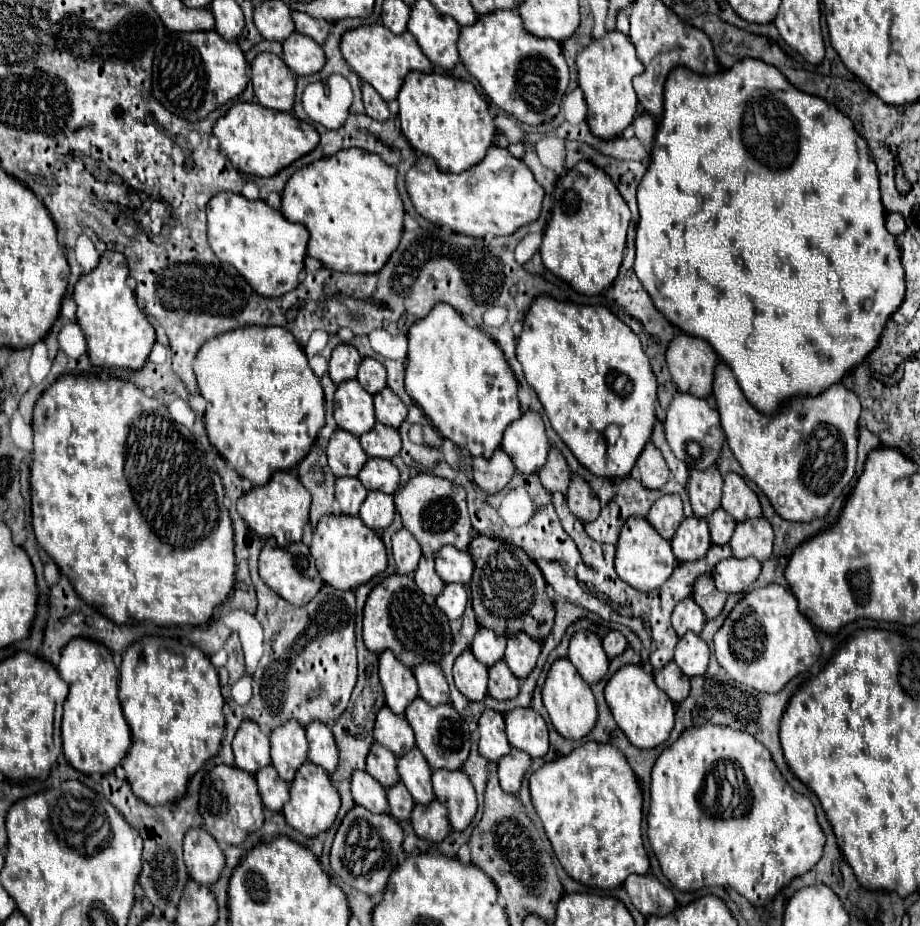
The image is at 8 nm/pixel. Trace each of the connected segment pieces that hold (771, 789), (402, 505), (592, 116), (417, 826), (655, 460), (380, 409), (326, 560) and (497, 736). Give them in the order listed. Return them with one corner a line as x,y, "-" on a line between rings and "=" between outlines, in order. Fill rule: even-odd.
720,724
684,730
656,760
650,782
648,840
658,856
662,874
676,888
734,888
754,906
766,906
792,878
812,870
826,842
812,802
782,778
766,746
752,734
=
412,474
410,480
394,492
394,502
404,528
422,544
422,548
436,552
442,546
452,544
458,550
466,550
472,526
466,508
466,490
462,486
430,474
=
618,30
606,32
602,38
594,38
576,56
576,68
578,68
578,84
588,104
586,122
590,126
590,132
598,138
608,138
608,140
616,138
618,134
622,134
626,126
632,124
634,108
638,112
638,98
632,88
632,78
638,76
642,64
636,58
634,44
626,34
=
434,800
426,806
416,804
412,810
412,818
410,818
414,832
420,838
432,840
432,842
440,842
446,838
446,834
450,832
450,822
448,822
448,810
442,802
=
652,442
646,444
636,466
640,470
640,480
646,488
662,488
668,482
670,470
668,470
660,450
=
388,386
382,388
378,394
374,394
374,408
376,408
376,420
390,428
398,428
408,414
404,402
=
326,514
326,518
320,518
310,544
310,554
316,560
320,578
338,590
354,590
376,574
384,572
388,566
382,540
374,530
366,528
358,516
=
484,710
478,718
478,752
486,760
498,760
510,752
510,744
504,732
504,716
496,710

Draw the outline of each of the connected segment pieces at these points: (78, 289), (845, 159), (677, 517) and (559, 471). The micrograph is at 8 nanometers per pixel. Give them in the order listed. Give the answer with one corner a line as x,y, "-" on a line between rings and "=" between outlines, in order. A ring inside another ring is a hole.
104,252
104,254
100,256
98,266
96,266
96,268
94,268
90,274
84,274
84,276
78,280
78,286
74,286
74,300
76,300
76,304
78,304
78,310
76,310
76,322
78,322
78,326
82,328
82,332
84,332
84,336
86,336
88,356
90,356
90,360
92,360
92,364
94,364
94,366
108,366
108,368
128,368
128,370
140,370
140,368
144,366
146,358
148,358
148,352
150,352
150,348
152,348
154,340
156,340
154,328
150,326
150,322
148,322
146,314
144,314
140,308
138,308
134,292
132,292
132,290
126,286
126,278
128,278
128,264
126,264
124,256
122,256
120,252
=
740,60
732,72
722,70
704,76
686,68
676,68
670,72
664,86
664,114
654,138
652,160
638,186
638,208
640,222
636,230
634,270
644,290
654,300
654,306
674,326
686,334
704,338
714,346
718,356
732,368
746,398
750,398
750,402
754,402
754,406
766,414
780,408
780,404
794,394
818,394
826,390
826,386
832,386
848,370
852,370
856,362
862,362
864,356
874,350
886,320
896,312
904,298
904,270
900,264
900,250
894,236
886,230
886,210
880,202
878,170
868,144
854,130
854,124
848,116
830,106
826,100
796,90
780,70
766,66
760,60
-
748,62
762,64
758,66
758,74
754,78
772,78
770,84
762,84
750,92
750,96
720,108
718,82
736,82
736,78
748,78
=
664,494
662,498
658,498
654,502
654,506
648,512
650,524
664,536
664,538
672,538
676,528
680,526
680,522
684,520
684,512
682,512
682,500
676,494
=
556,446
550,448
546,464
538,472
538,476
540,476
542,486
548,492
562,492
562,494
566,494
568,482
570,482
570,468
568,468
562,452

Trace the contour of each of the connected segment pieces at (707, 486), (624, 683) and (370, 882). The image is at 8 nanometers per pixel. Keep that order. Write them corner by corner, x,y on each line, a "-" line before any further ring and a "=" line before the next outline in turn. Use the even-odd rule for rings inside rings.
712,466
710,470
690,470
688,494
696,516
706,518
716,508
720,508
722,486
724,486
724,478
716,466
=
636,664
622,666
606,684
604,690
606,702
614,714
616,724
628,736
628,740
636,748
656,748
666,742
672,726
674,726
674,702
670,702
668,694
658,690
652,674
646,674
=
354,806
354,810
346,814
334,836
330,866
332,872
354,890
362,890
362,894
376,896
384,892
394,866
398,866
400,848
402,848
402,828
390,814
374,814
362,806

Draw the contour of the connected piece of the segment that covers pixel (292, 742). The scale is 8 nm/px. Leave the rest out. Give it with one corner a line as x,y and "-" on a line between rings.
294,720
276,726
270,734
270,746
272,746
274,768
286,782
292,782
296,770
308,758
308,742
304,726

